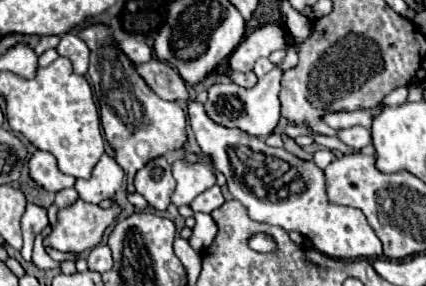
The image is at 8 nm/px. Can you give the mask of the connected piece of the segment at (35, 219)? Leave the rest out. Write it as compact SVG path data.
M29 202L27 204L27 210L23 214L23 220L21 220L21 228L23 228L23 248L21 248L21 254L27 262L31 262L31 250L33 250L33 240L35 236L49 224L49 218L47 218L47 208L35 204L35 202Z

